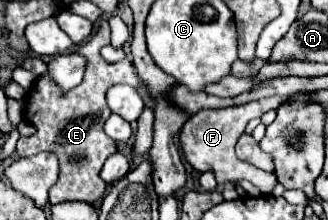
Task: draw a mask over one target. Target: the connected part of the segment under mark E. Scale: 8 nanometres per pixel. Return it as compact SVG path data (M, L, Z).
M102 19L102 27L96 35L90 37L84 45L78 47L78 53L82 53L88 59L84 81L70 93L62 95L58 87L54 87L54 81L48 81L48 75L42 75L36 85L30 89L30 101L26 107L26 121L32 121L32 125L38 129L32 137L20 137L16 145L18 157L30 157L32 153L40 151L54 151L60 159L62 171L60 179L50 187L50 203L64 203L64 201L86 201L96 203L106 193L106 183L100 177L100 169L104 161L114 155L116 143L104 133L104 123L110 117L111 110L106 103L106 91L116 83L126 83L132 87L142 87L140 77L136 75L134 65L128 59L122 59L118 63L108 63L100 57L100 47L110 43L110 27L108 21Z

